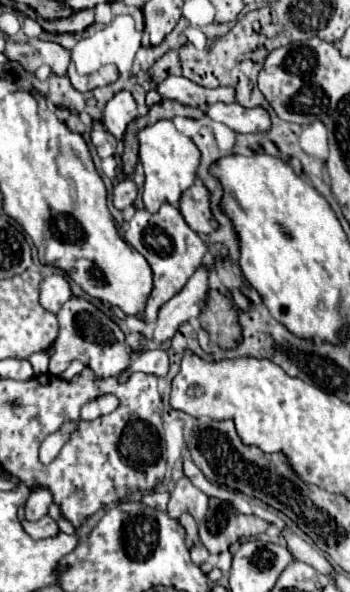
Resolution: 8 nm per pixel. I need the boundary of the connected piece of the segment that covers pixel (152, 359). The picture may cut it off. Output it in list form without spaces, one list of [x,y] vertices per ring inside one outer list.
[[[158,348],[146,350],[128,366],[128,374],[122,376],[122,380],[126,380],[132,372],[146,372],[146,374],[154,374],[154,376],[162,378],[168,374],[168,354]]]

